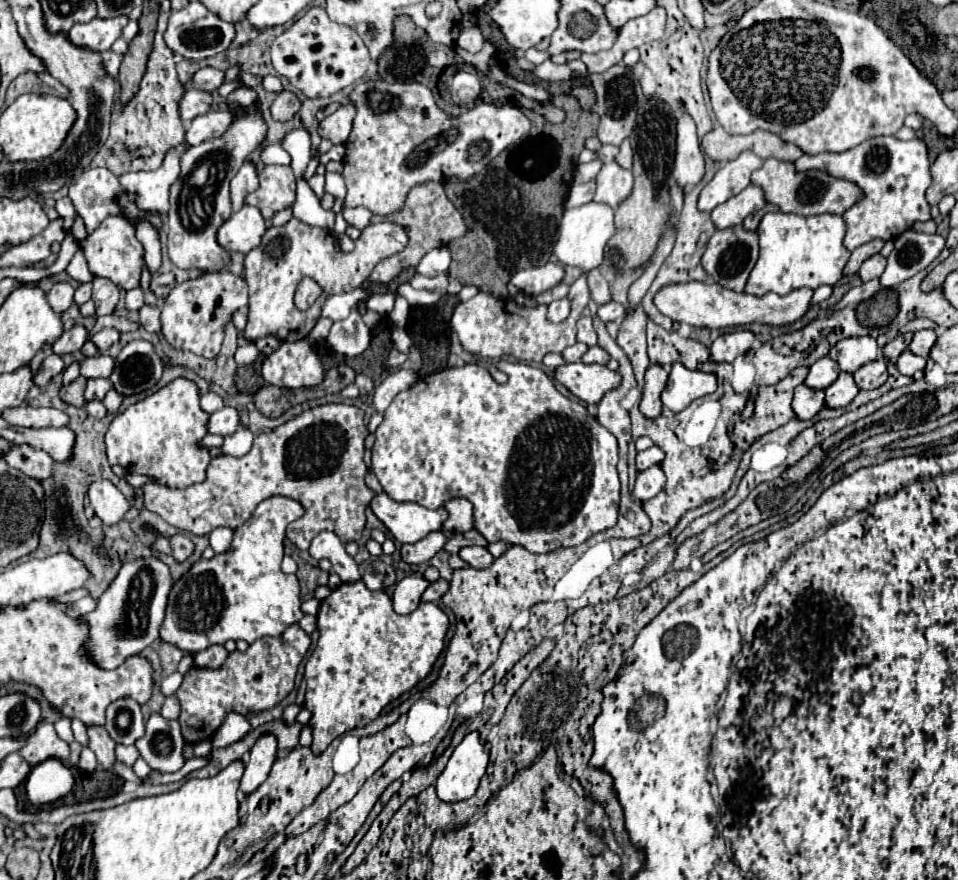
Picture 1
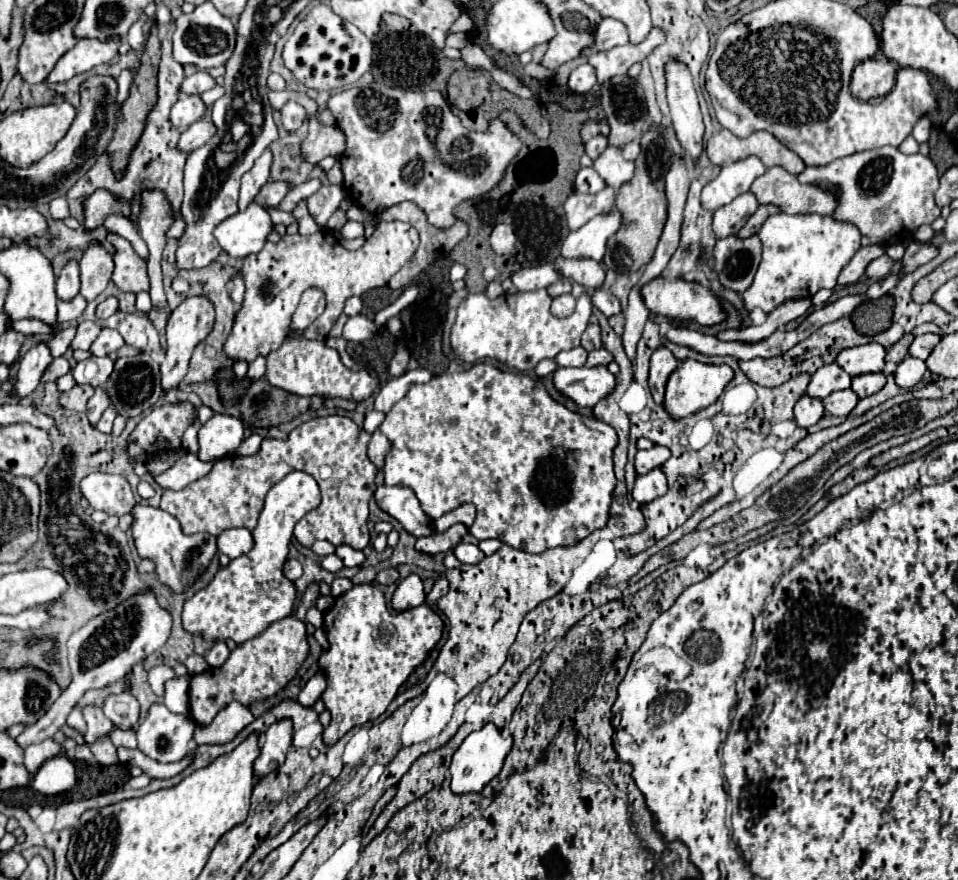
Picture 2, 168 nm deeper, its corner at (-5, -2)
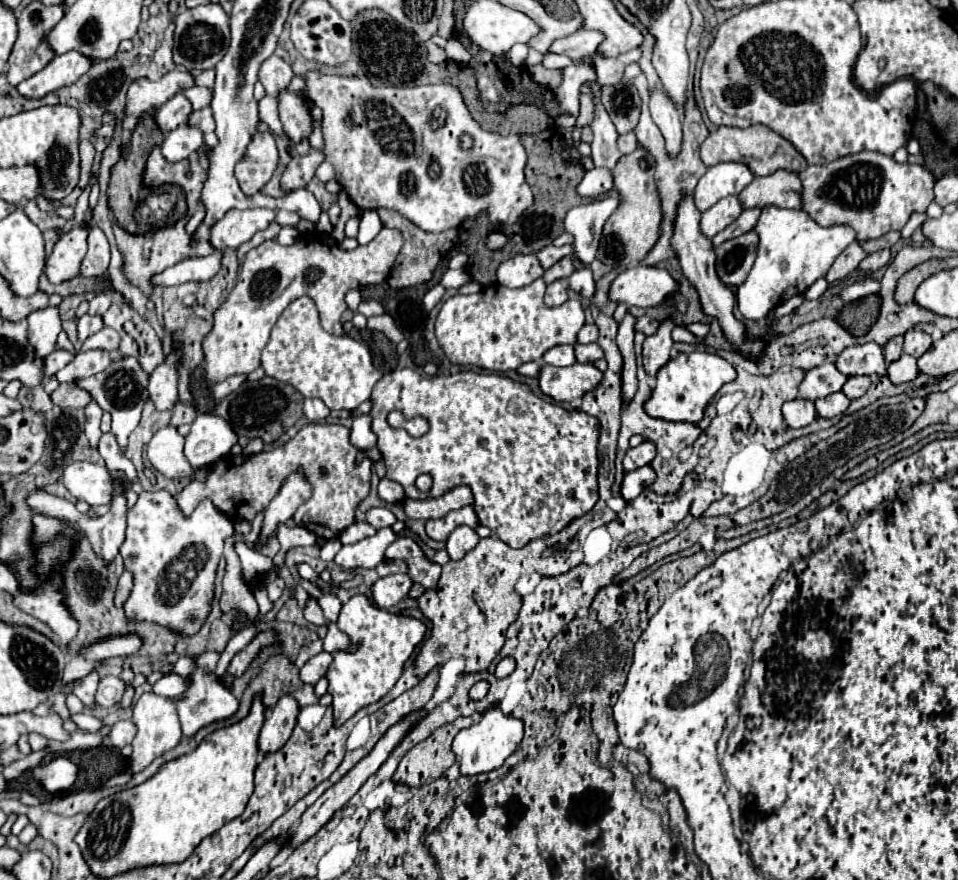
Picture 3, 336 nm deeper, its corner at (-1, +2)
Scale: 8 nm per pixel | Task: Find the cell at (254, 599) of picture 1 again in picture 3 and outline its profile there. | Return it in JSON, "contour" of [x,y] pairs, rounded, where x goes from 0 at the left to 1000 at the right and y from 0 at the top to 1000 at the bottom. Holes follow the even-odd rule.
{"contour":[[[305,539],[301,541],[299,550],[292,555],[288,566],[280,573],[276,595],[273,595],[273,614],[286,611],[290,595],[299,593],[301,589],[307,586],[309,577],[317,573],[326,564],[326,552],[319,548],[315,539]]]}

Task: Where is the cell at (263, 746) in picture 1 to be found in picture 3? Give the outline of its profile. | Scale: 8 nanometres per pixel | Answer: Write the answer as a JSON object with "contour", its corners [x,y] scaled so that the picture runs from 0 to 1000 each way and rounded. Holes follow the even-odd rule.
{"contour":[[[303,789],[294,791],[273,825],[271,841],[269,841],[271,852],[276,852],[276,855],[292,852],[301,843],[301,839],[309,825],[311,809],[313,809],[313,802],[311,802],[309,793]]]}

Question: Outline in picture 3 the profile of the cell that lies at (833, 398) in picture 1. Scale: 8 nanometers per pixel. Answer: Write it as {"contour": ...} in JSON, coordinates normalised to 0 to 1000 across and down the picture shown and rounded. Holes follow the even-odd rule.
{"contour":[[[873,445],[873,448],[852,455],[850,459],[852,459],[852,468],[856,475],[871,475],[871,473],[877,473],[883,468],[887,455],[881,450],[881,445]]]}

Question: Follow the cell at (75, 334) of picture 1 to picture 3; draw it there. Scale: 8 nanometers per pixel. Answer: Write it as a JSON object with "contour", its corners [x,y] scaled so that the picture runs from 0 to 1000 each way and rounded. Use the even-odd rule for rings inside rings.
{"contour":[[[88,357],[88,359],[81,364],[81,384],[84,384],[84,386],[90,386],[92,382],[100,380],[106,370],[109,370],[109,366],[106,366],[104,359]]]}

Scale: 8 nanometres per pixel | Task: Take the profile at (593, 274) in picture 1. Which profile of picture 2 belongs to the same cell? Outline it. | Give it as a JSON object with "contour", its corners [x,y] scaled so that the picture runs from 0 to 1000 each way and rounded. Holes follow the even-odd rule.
{"contour":[[[582,293],[578,298],[580,307],[587,314],[597,316],[599,320],[612,325],[614,330],[622,330],[630,325],[630,307],[622,295],[591,295]]]}

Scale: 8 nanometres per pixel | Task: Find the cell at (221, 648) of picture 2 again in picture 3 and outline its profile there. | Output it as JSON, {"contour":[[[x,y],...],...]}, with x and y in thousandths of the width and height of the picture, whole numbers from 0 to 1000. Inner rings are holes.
{"contour":[[[225,741],[209,743],[205,748],[205,761],[196,768],[196,783],[188,793],[182,795],[192,836],[205,834],[211,825],[215,825],[219,820],[240,816],[248,807],[248,795],[244,793],[244,789],[239,783],[232,778],[230,770],[223,766],[228,750],[230,750],[230,743],[225,743]]]}

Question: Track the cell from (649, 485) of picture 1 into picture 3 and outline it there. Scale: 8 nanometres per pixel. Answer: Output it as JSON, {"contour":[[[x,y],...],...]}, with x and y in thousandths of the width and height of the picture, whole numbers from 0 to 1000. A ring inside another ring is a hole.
{"contour":[[[670,530],[668,534],[653,536],[653,539],[651,539],[651,545],[649,545],[649,552],[647,552],[649,566],[651,566],[653,570],[666,566],[668,559],[683,548],[683,543],[685,543],[685,536],[683,536],[678,530]]]}

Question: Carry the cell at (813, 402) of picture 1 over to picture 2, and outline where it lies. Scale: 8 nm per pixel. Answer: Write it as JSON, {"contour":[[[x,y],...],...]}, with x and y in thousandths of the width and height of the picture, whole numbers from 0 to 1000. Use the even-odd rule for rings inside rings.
{"contour":[[[839,448],[831,461],[829,461],[829,475],[831,475],[831,482],[837,484],[837,486],[846,486],[850,484],[860,470],[860,459],[856,452],[846,452],[843,448]]]}

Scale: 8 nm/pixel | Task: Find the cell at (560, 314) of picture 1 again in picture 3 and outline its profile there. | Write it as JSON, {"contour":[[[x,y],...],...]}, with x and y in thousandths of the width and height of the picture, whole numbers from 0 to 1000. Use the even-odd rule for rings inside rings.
{"contour":[[[580,318],[576,323],[572,323],[570,327],[570,336],[568,336],[568,345],[570,348],[585,348],[593,341],[593,334],[591,334],[591,320],[587,318]]]}

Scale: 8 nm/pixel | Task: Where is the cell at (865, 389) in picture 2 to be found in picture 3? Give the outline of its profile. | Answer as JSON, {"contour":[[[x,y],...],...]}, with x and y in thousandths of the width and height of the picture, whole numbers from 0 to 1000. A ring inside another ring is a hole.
{"contour":[[[889,427],[889,430],[885,430],[885,434],[881,436],[881,443],[879,443],[879,445],[881,445],[887,455],[894,455],[894,452],[902,450],[906,441],[908,441],[908,430]]]}

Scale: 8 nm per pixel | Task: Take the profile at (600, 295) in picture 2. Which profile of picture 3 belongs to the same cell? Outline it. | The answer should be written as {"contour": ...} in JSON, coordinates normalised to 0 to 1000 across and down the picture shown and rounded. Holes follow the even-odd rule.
{"contour":[[[603,305],[603,307],[599,307],[599,309],[591,316],[591,320],[593,320],[593,325],[595,325],[601,334],[605,334],[605,336],[610,336],[610,339],[618,339],[618,336],[620,336],[622,323],[620,323],[618,307],[616,307],[616,305]]]}

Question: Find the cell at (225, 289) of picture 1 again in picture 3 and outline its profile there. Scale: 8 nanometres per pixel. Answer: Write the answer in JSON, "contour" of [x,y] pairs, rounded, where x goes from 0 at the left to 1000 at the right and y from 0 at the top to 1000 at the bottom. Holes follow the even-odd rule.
{"contour":[[[182,391],[182,400],[173,405],[173,409],[157,425],[154,434],[154,452],[161,457],[163,466],[177,466],[186,457],[186,425],[184,411],[190,407],[186,391]]]}

